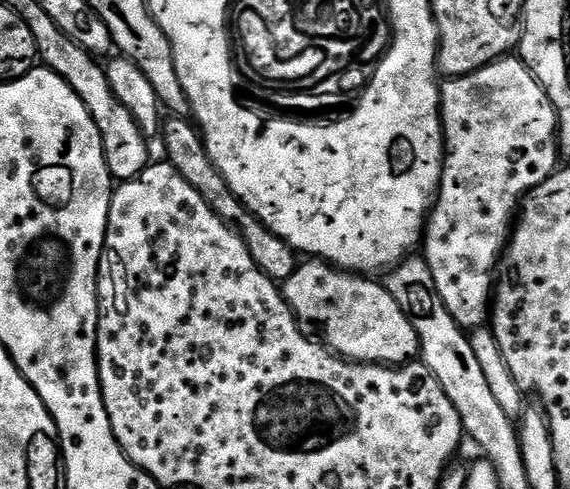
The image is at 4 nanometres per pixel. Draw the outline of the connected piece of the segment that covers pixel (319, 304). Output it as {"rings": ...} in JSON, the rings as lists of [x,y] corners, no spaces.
{"rings":[[[328,261],[304,262],[296,264],[293,275],[281,285],[287,306],[304,335],[326,345],[336,357],[365,365],[398,367],[420,356],[411,318],[401,311],[383,283],[367,275],[346,273]]]}

